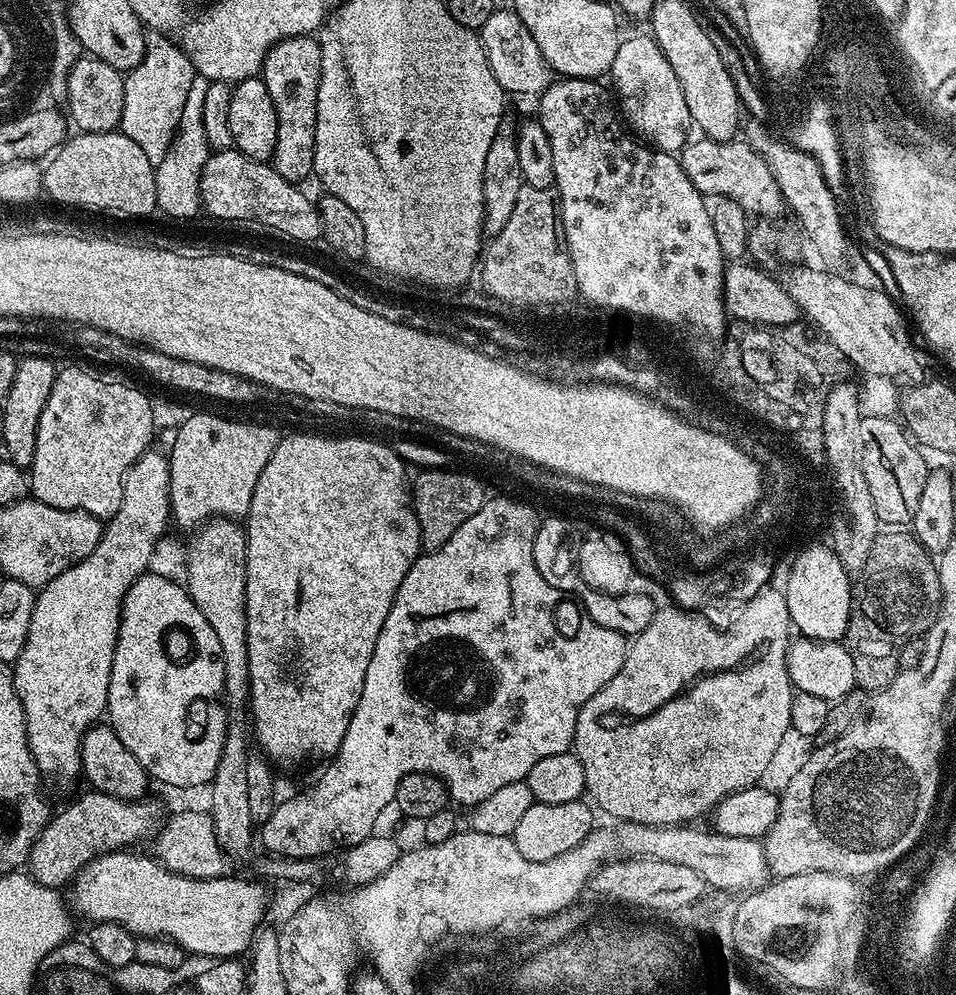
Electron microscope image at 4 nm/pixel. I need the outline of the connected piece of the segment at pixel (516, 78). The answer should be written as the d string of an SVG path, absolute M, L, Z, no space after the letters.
M500 6L490 18L486 18L484 25L478 29L478 35L484 44L486 62L490 62L490 70L494 70L494 78L498 78L498 86L502 86L505 93L517 92L520 96L539 97L552 85L554 73L546 62L542 50L538 50L538 42L526 30L526 26L518 18L514 10Z

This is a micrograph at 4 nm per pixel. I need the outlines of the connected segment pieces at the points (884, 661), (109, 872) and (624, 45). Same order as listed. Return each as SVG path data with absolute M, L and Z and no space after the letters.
M892 528L875 538L864 568L855 577L844 642L854 659L857 687L868 694L885 689L897 676L897 654L906 642L923 637L940 611L940 572L933 555L908 530Z
M121 850L118 852L105 852L103 856L97 860L91 860L80 872L77 872L74 880L71 881L70 889L72 888L72 900L70 896L70 904L73 909L76 908L82 915L88 919L88 922L99 922L105 920L106 922L114 922L126 926L126 930L130 930L138 938L164 938L171 940L172 943L177 944L179 948L184 949L185 953L193 956L215 956L217 958L236 958L241 954L239 952L247 953L252 947L252 941L256 938L256 933L261 931L264 920L264 911L270 908L270 896L264 893L263 883L257 882L255 884L252 880L228 880L227 875L212 878L202 878L199 880L196 877L180 876L176 872L170 871L160 860L153 858L151 855L143 856L142 853L136 852L138 850Z
M648 34L623 39L608 74L612 76L621 113L623 117L625 114L625 121L631 129L661 151L673 154L681 151L689 141L688 134L693 123L678 76L670 62L666 61L656 40Z

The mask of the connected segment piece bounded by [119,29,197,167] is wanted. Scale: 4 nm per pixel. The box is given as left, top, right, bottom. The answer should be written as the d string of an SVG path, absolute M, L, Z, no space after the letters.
M147 29L144 47L142 62L125 75L119 129L145 151L146 158L156 167L172 145L197 71L179 45L165 33Z

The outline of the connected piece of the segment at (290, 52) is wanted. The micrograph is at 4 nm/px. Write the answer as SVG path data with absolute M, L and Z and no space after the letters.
M315 35L286 38L275 44L266 54L262 69L262 79L266 82L266 90L270 90L270 102L274 102L274 110L278 114L278 142L274 146L270 165L288 183L300 186L307 176L313 175L314 166L314 130L318 122L318 86L322 70L322 50L320 41Z

